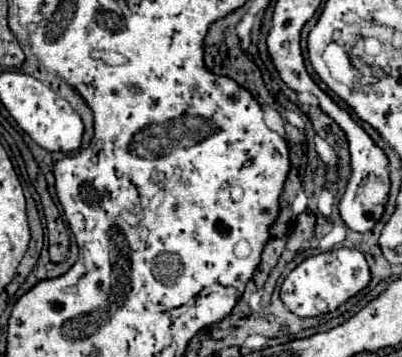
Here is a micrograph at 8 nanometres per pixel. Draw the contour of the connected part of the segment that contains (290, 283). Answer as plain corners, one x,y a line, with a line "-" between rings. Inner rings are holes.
337,248
337,250
315,254
303,260
285,278
281,286
281,300
297,316
303,316
303,318
319,316
319,314
337,310
351,296
359,294
369,282
371,282
371,272
363,254
351,248

